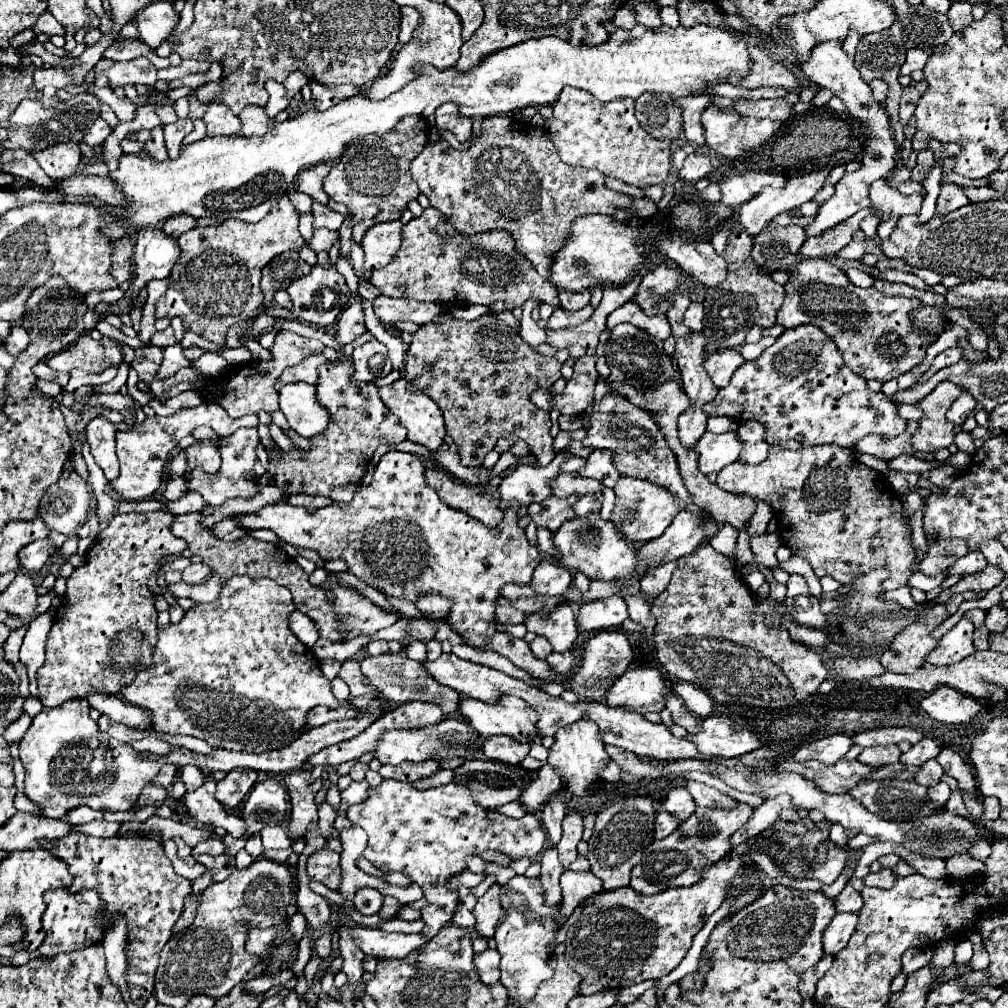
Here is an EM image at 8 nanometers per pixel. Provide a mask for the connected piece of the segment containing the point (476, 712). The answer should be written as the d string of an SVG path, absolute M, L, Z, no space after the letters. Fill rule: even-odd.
M502 697L490 705L474 699L462 699L462 717L482 735L510 735L520 743L532 743L540 729L536 727L540 715L518 697Z

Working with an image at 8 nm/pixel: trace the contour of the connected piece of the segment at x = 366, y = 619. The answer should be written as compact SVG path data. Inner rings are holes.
M200 513L178 515L178 517L174 517L170 531L174 535L182 537L184 541L188 541L188 549L192 553L200 555L204 559L204 563L214 569L214 573L206 585L194 585L194 587L186 585L186 583L172 585L170 591L174 597L188 597L196 603L210 603L210 601L218 599L218 589L222 587L222 583L226 579L230 579L234 575L248 575L248 577L268 577L268 579L278 581L278 585L288 587L292 597L294 597L296 609L302 611L304 615L308 615L320 627L320 637L330 639L330 641L348 641L348 639L354 639L358 635L372 635L384 627L394 625L400 619L396 613L378 607L376 603L372 603L364 595L360 595L358 591L348 589L344 585L338 585L334 577L328 577L324 587L312 587L304 569L292 557L288 557L288 553L282 547L278 547L276 543L258 541L258 539L248 537L248 535L240 537L232 543L226 543L226 541L214 537L212 531L200 523L200 517L202 517ZM326 589L334 591L338 603L330 603L326 599Z

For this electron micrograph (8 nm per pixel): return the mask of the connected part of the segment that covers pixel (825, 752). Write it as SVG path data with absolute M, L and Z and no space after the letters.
M838 733L838 735L830 735L824 737L820 741L812 741L808 745L802 745L796 753L794 753L794 761L810 761L810 759L818 759L824 765L834 765L838 759L842 759L846 755L846 751L852 747L852 741L848 735Z

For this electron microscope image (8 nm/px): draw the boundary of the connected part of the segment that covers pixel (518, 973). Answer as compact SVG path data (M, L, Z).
M516 875L506 885L502 885L502 893L520 893L520 911L512 909L506 917L506 921L496 929L496 943L498 951L502 955L500 959L500 973L502 973L502 985L506 985L510 999L514 999L516 1005L524 1005L534 997L538 985L546 979L550 979L552 969L548 967L550 959L550 943L556 937L558 931L558 907L548 907L544 903L544 887L540 885L540 879L528 879L524 875Z

